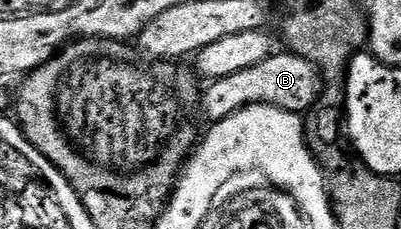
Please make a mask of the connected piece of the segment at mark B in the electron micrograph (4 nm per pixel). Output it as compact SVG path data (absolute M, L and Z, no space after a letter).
M275 53L269 55L264 61L260 61L260 65L252 65L252 69L240 69L240 73L232 73L223 79L213 80L209 84L210 87L201 92L200 95L200 111L206 114L210 121L219 119L227 119L232 113L236 113L245 107L251 107L253 103L267 103L270 107L279 107L285 111L293 111L295 113L310 113L315 110L314 107L324 95L324 80L321 71L316 65L312 65L312 61L308 61L304 57L293 53Z

